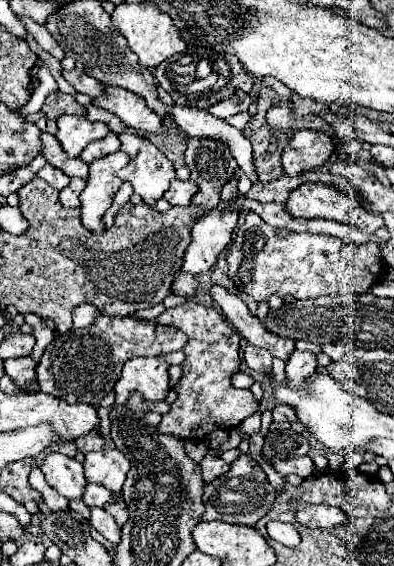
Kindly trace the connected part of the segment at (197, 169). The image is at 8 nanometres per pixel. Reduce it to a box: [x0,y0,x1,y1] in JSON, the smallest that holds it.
[185,138,235,210]

